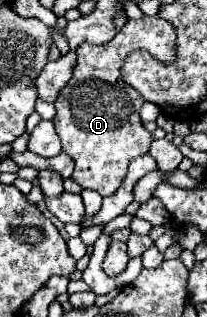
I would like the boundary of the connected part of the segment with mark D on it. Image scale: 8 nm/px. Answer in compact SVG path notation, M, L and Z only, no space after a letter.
M160 17L130 19L124 29L106 45L84 43L76 49L78 63L70 83L56 97L54 127L62 139L62 151L68 153L76 167L72 179L82 189L94 189L102 197L116 193L124 181L124 173L134 157L148 153L154 141L152 133L140 119L144 97L124 83L120 69L126 57L134 51L146 51L154 59L172 65L176 61L176 33L174 27Z

